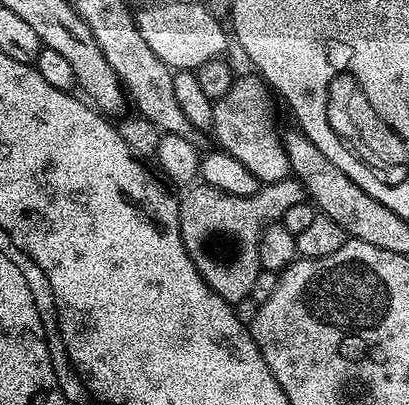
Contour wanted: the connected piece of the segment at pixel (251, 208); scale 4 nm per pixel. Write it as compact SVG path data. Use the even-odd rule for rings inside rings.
M289 178L279 180L273 184L265 184L260 191L252 196L235 196L222 194L222 190L214 190L208 184L200 182L189 187L179 197L180 202L180 233L182 242L186 246L186 254L194 262L194 266L202 274L202 278L223 300L235 306L242 300L251 297L254 278L262 271L260 266L260 239L269 224L283 221L286 210L290 206L305 203L306 193L299 180Z

